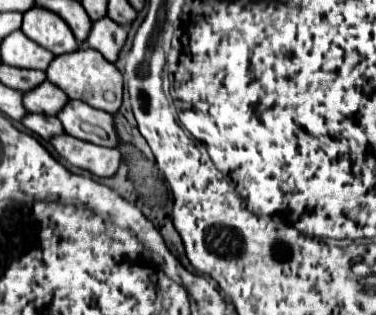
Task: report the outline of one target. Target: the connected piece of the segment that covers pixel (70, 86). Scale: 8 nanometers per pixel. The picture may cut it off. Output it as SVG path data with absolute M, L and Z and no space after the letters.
M78 49L74 53L58 55L46 69L46 79L60 87L70 99L80 99L90 107L102 109L106 113L116 113L122 103L122 75L116 65L104 61L96 49Z

